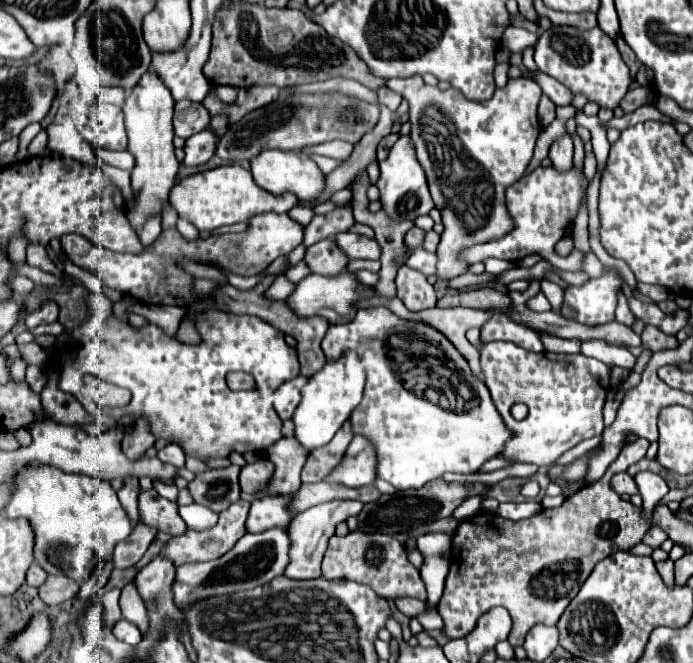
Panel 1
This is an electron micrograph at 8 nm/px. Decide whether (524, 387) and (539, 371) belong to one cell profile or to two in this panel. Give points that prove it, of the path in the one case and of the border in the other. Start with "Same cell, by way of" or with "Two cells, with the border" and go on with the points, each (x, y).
Same cell, by way of (523, 383), (530, 378)

